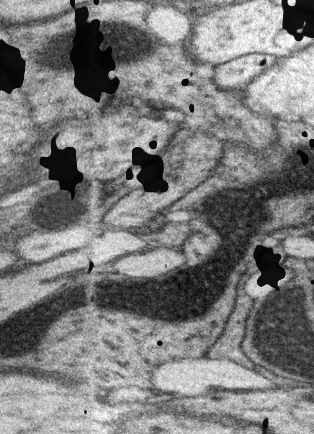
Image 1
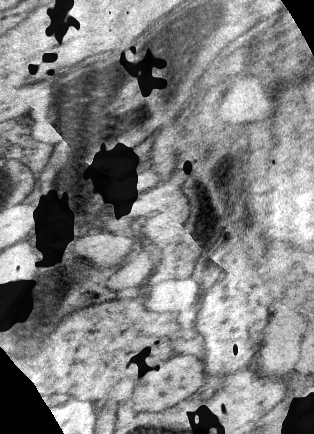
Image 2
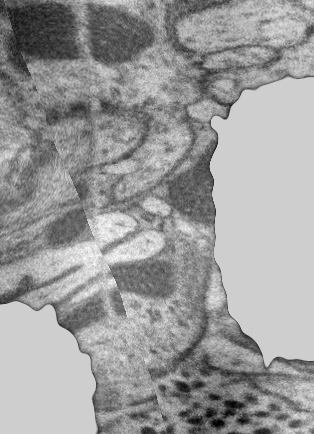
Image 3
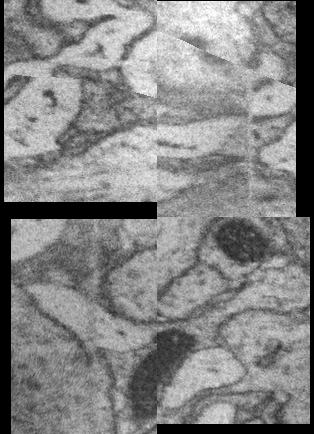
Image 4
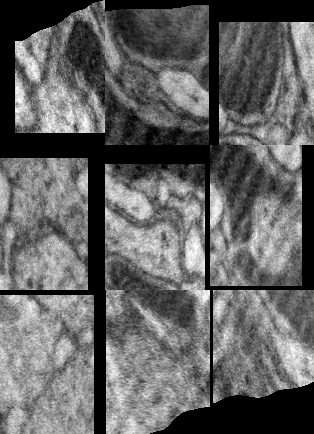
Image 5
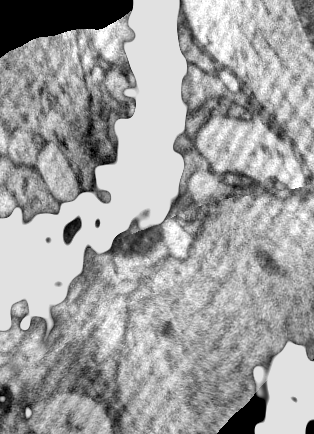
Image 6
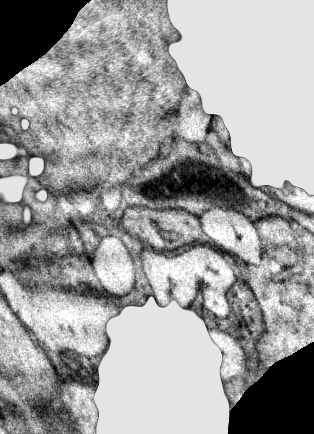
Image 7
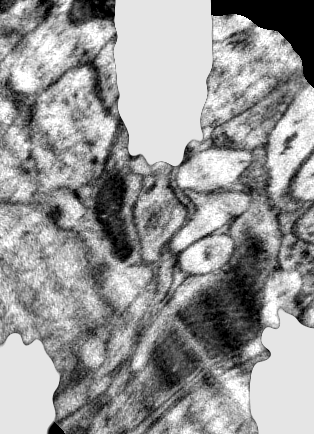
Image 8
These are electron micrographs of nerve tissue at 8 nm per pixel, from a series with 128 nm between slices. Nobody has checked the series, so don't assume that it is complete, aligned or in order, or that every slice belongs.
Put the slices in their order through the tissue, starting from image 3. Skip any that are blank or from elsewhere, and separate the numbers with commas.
3, 1, 5, 2, 8, 7, 4, 6

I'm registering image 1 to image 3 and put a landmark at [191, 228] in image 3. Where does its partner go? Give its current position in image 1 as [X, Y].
[214, 241]

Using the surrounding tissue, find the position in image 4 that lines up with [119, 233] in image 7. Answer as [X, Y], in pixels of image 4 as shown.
[270, 38]

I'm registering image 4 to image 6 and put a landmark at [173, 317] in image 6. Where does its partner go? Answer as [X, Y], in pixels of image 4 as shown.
[63, 379]

